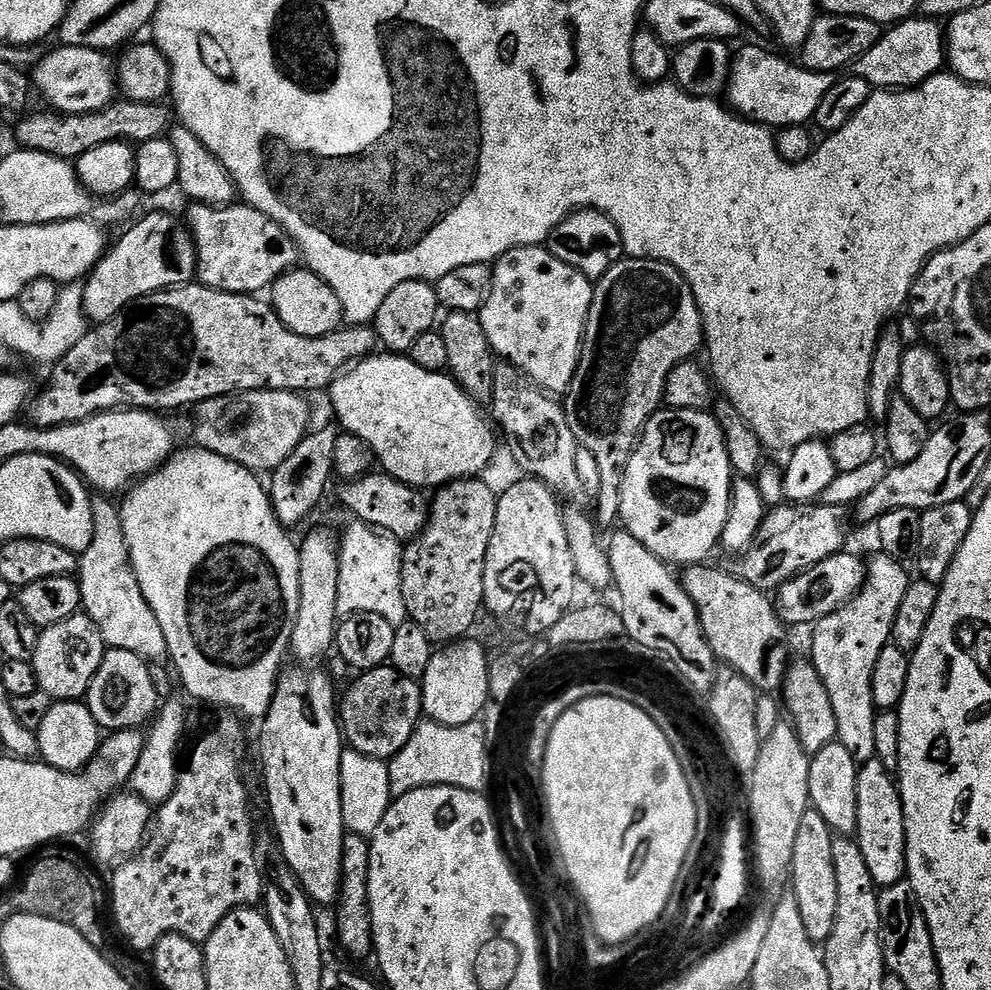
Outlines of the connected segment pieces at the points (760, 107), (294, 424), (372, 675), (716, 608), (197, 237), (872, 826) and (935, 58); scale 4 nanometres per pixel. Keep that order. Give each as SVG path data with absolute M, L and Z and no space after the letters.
M744 48L735 53L732 62L732 72L728 79L726 97L728 96L731 111L741 115L745 120L754 120L757 124L764 125L769 130L779 130L795 124L807 125L815 117L822 98L834 86L838 76L835 72L812 72L799 63L791 64L783 55L775 56L764 48Z
M274 390L242 392L233 394L227 399L205 400L195 409L195 443L222 458L230 458L230 462L238 462L238 466L246 466L252 472L270 474L275 468L282 466L282 462L286 462L286 458L290 458L290 454L294 454L298 442L302 442L302 438L307 436L310 431L308 419L311 418L312 412L303 398L305 399L299 392Z
M391 666L371 668L355 678L345 692L343 689L338 704L343 739L351 751L387 762L410 742L416 725L421 723L424 711L421 685Z
M711 563L689 564L683 569L682 583L690 602L694 602L696 613L700 615L700 625L704 631L706 642L721 665L738 673L746 682L756 687L757 693L772 694L781 687L786 671L784 648L780 643L784 640L786 625L776 612L776 607L769 593L760 592L750 582L741 580L739 575L723 572L720 568L711 568Z
M233 202L227 206L193 203L192 209L186 215L189 232L196 243L198 257L198 280L209 288L217 288L223 292L242 292L245 294L260 294L271 289L279 276L291 272L301 263L302 257L295 240L284 232L274 218L262 214L262 210L251 208L243 202Z
M878 759L859 765L858 774L858 826L854 833L856 845L862 850L862 858L866 858L866 866L870 870L870 878L874 878L877 889L889 888L905 879L908 874L906 858L906 822L902 810L902 798L893 773Z
M913 18L903 20L901 24L893 24L881 35L880 41L866 54L862 54L860 60L855 60L850 65L851 75L862 78L874 90L907 90L918 88L922 82L926 82L932 76L937 76L946 64L946 32L941 21L927 18Z

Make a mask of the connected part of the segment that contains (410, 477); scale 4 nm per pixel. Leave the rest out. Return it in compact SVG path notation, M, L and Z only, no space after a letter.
M373 354L351 365L330 387L335 423L370 446L375 463L398 482L417 490L439 490L455 480L476 478L496 456L498 432L485 409L457 386L451 375L422 370L404 354Z

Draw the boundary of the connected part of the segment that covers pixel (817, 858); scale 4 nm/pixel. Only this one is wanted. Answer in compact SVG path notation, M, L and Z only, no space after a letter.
M810 810L802 814L802 822L798 825L798 839L794 841L790 890L796 895L798 911L802 914L802 923L806 925L806 934L810 934L810 938L817 942L830 938L830 930L834 930L834 918L838 910L838 882L834 882L832 861L833 835L826 818Z

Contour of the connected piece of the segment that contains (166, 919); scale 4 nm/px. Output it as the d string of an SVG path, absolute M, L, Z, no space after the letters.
M225 711L212 724L212 729L197 742L192 748L192 757L188 760L188 765L181 767L176 774L176 789L168 800L163 801L155 809L148 839L144 841L143 848L122 864L115 865L112 876L112 916L116 919L116 928L124 935L124 940L132 948L144 954L151 953L158 941L166 934L173 932L179 936L185 936L194 941L195 944L203 945L214 934L218 922L226 918L236 908L247 908L261 903L266 883L265 873L260 873L260 864L256 861L256 832L252 829L252 816L248 813L248 788L244 785L244 772L240 767L244 764L244 724L237 713Z

